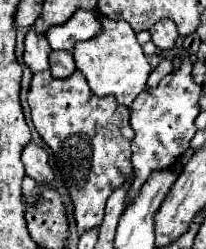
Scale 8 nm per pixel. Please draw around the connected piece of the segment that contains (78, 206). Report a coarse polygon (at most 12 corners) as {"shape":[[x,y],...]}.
{"shape":[[79,71],[33,73],[31,121],[99,227],[131,175],[127,107]]}

